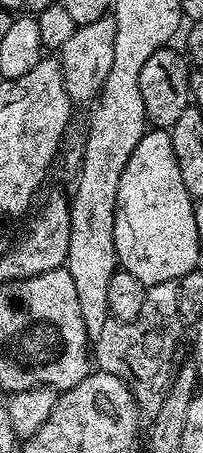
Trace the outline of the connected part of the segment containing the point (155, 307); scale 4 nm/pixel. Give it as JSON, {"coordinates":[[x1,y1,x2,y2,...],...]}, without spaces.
{"coordinates":[[161,281,157,287,148,287,145,305,133,321,120,323,107,319,101,333,93,339,93,363,98,370,117,377,133,393,139,406,140,420,150,421,160,412,171,378,176,372,179,342,183,339,185,325,177,309,179,285,176,281]]}

